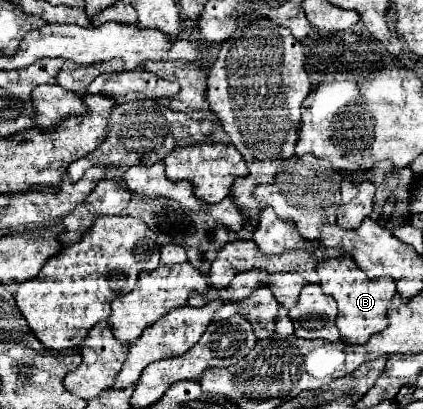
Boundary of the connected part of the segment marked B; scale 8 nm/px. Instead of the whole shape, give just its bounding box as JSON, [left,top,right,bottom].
[318,257,396,343]

